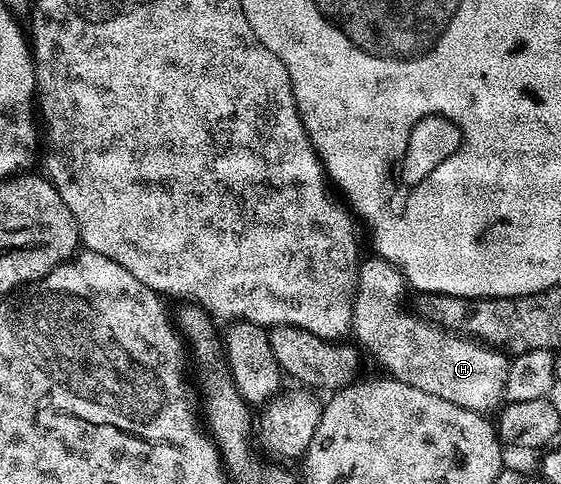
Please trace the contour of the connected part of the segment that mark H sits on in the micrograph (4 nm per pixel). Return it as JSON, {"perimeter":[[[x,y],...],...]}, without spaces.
{"perimeter":[[[364,258],[359,264],[359,278],[355,284],[351,304],[353,339],[356,339],[387,370],[384,372],[390,378],[405,385],[413,385],[413,389],[422,389],[424,393],[433,393],[433,397],[453,401],[453,405],[461,405],[461,409],[490,413],[489,411],[496,406],[495,411],[504,402],[507,394],[507,379],[511,375],[508,356],[502,350],[457,330],[448,329],[422,314],[419,316],[411,311],[403,311],[399,303],[406,301],[407,290],[409,291],[409,284],[406,278],[391,264],[390,259]]]}

